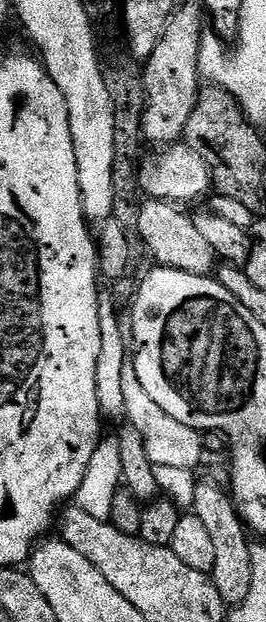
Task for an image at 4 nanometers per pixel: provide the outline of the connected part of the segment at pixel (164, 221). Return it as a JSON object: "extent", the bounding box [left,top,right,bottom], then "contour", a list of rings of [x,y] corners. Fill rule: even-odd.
{"extent":[137,199,218,276],"contour":[[[148,199],[140,203],[137,236],[144,247],[156,258],[162,267],[178,269],[182,273],[211,276],[217,270],[218,260],[214,249],[198,233],[198,225],[190,214],[183,215],[181,208],[174,203],[163,203],[161,199]]]}

